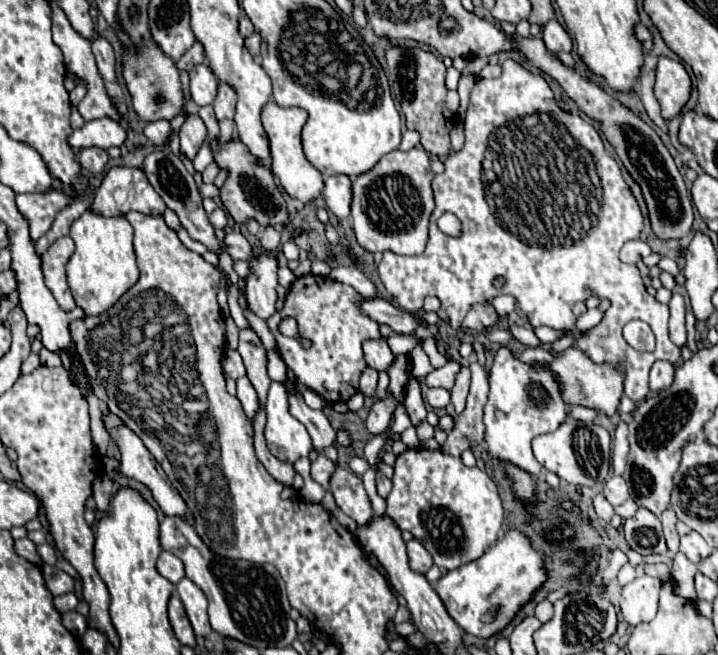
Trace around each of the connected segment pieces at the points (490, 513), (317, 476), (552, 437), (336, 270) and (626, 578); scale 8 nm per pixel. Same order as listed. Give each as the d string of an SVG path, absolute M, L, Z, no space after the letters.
M421 447L407 449L405 453L401 453L393 469L395 475L391 479L393 489L387 497L387 515L397 523L399 529L413 533L413 537L431 553L439 569L457 569L465 563L479 559L491 545L495 545L503 523L503 505L495 483L479 467L465 467L461 457Z
M319 453L317 461L311 463L311 477L313 477L323 489L329 489L329 479L331 479L333 471L335 471L335 465L333 465L323 453Z
M565 421L557 431L535 437L533 453L545 469L559 475L567 483L593 487L597 483L597 479L587 477L587 473L581 469L581 465L577 463L577 457L575 457L575 449L573 449L573 431L575 429L577 429L575 421Z
M343 265L343 267L333 267L331 269L331 273L329 273L329 277L331 279L335 279L335 281L341 281L341 283L345 283L345 285L351 285L351 287L355 287L361 295L367 295L367 297L371 297L371 295L375 295L375 297L379 297L379 293L377 293L377 289L375 289L375 285L361 273L361 271L357 271L355 267L351 267L351 265Z
M627 563L627 565L623 565L621 571L617 573L617 585L619 585L619 587L625 587L625 585L631 583L635 577L637 577L637 569Z

